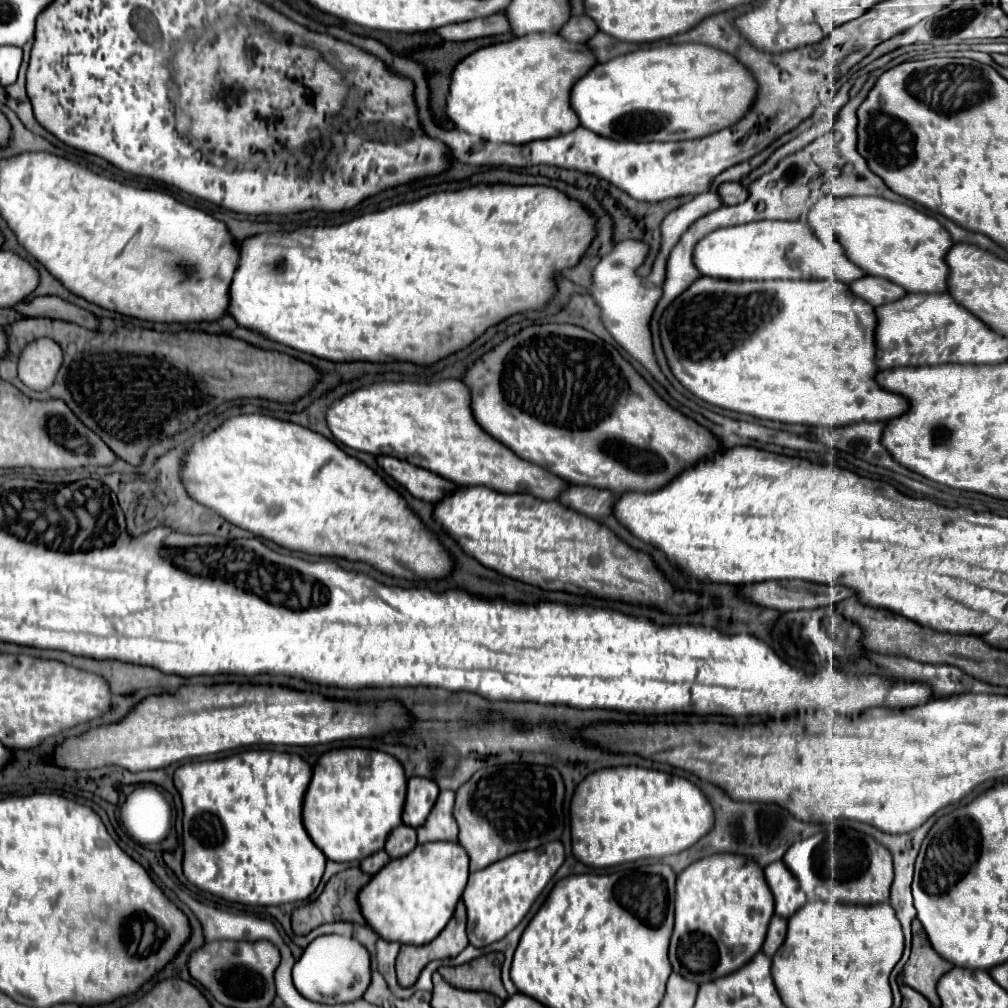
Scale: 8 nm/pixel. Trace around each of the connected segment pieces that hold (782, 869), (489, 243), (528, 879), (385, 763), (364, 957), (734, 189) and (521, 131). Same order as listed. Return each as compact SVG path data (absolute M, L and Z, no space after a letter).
M784 862L768 864L768 868L764 868L764 874L774 894L774 912L778 916L790 918L802 904L806 904L806 894L800 890L796 876L792 876Z
M472 186L458 192L438 192L410 204L398 204L382 212L364 214L346 224L332 228L300 228L296 232L274 232L258 234L240 242L242 256L230 286L230 308L228 312L236 318L240 326L264 334L270 340L286 344L294 350L326 358L332 362L412 362L418 366L432 366L438 360L470 346L480 338L490 326L500 324L508 316L524 314L530 310L544 310L546 304L558 292L556 274L564 268L574 268L592 240L596 238L596 216L588 212L578 200L568 198L556 188L548 186Z
M552 842L534 850L516 852L504 860L498 860L496 864L490 864L484 870L474 872L462 896L468 910L470 944L476 948L482 948L502 940L508 932L512 932L522 922L532 902L538 898L538 894L544 890L544 886L562 866L562 862L564 862L562 842Z
M336 748L324 752L312 768L312 778L302 802L302 824L312 842L334 862L362 860L384 848L388 834L402 822L402 808L406 800L406 776L400 762L374 748Z
M340 934L318 936L308 944L302 958L296 962L292 976L298 992L312 1002L346 1004L352 1000L360 1000L372 980L370 952L354 938L346 938Z
M726 182L720 186L720 196L724 204L740 204L748 198L748 190L746 186L742 186L740 182Z
M550 32L518 36L480 48L452 72L446 104L448 118L468 134L508 144L526 144L572 132L580 120L568 104L568 92L596 64L598 60L586 44L568 42Z

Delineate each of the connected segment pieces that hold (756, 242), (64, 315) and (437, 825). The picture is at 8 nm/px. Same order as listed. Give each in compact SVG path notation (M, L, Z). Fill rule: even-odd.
M762 220L742 226L720 228L702 238L694 250L694 264L702 276L724 280L778 280L778 278L812 278L812 280L838 280L850 284L866 272L852 264L840 246L838 238L822 242L808 224L794 220Z
M40 296L32 302L20 302L16 304L16 310L26 316L44 316L44 318L58 318L58 320L72 320L74 324L80 324L82 328L100 328L100 318L92 312L64 302L58 296Z
M440 790L440 796L438 796L428 820L420 828L416 828L418 844L458 838L458 824L452 816L452 808L454 808L454 792Z

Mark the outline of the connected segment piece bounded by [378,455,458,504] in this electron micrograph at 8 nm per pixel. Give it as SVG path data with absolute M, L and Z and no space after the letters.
M382 456L378 458L378 464L398 482L402 484L412 496L426 500L426 502L436 502L442 500L448 492L456 492L458 485L446 480L430 470L412 466L404 460L398 458L390 458L390 456Z

